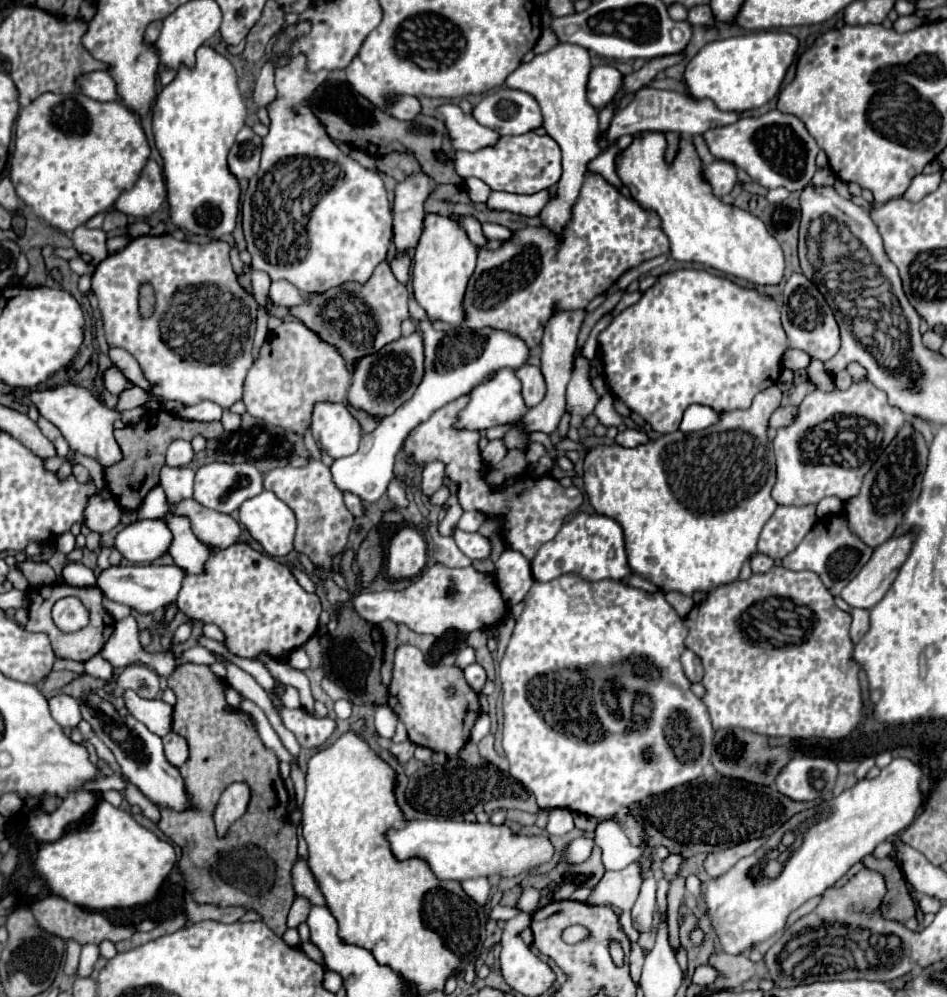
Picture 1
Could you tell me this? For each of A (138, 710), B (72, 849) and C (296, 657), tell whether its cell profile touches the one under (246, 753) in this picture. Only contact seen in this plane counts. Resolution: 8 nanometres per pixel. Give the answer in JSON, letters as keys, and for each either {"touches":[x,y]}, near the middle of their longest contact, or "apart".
{"A":{"touches":[172,719]},"B":{"touches":[169,841]},"C":"apart"}

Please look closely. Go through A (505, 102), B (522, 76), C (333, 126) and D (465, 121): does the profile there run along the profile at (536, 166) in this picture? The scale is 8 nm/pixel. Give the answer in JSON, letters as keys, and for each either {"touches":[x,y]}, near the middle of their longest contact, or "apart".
{"A":{"touches":[517,134]},"B":{"touches":[561,154]},"C":{"touches":[454,169]},"D":{"touches":[481,148]}}

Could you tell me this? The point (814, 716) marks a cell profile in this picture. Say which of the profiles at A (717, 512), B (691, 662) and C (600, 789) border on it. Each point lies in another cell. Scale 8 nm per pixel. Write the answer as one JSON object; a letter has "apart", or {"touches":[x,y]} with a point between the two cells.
{"A":{"touches":[722,584]},"B":{"touches":[700,661]},"C":{"touches":[708,713]}}

